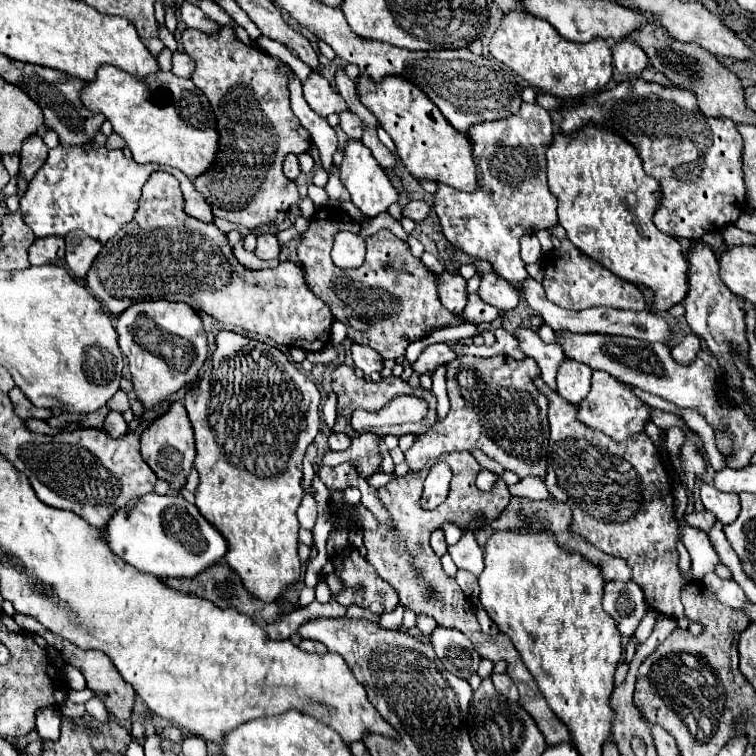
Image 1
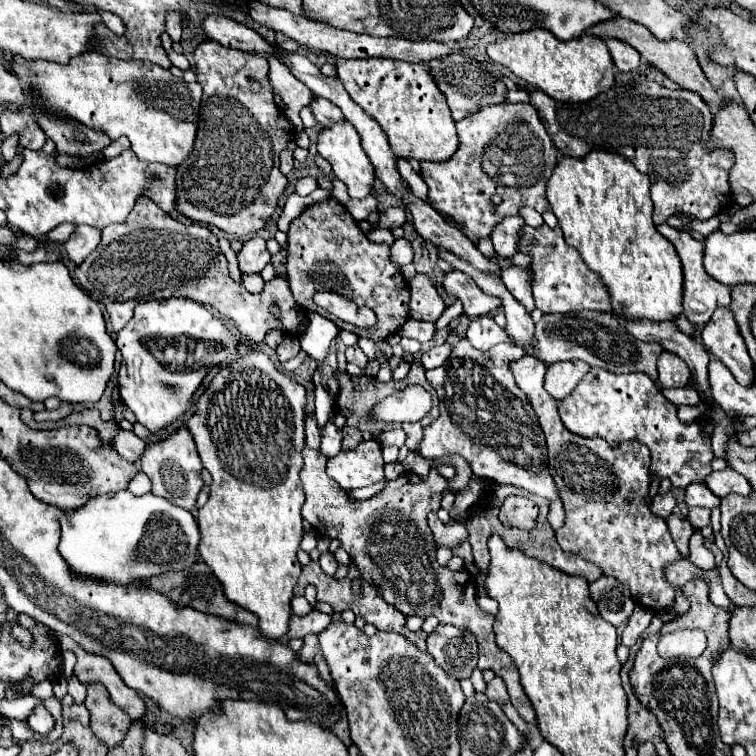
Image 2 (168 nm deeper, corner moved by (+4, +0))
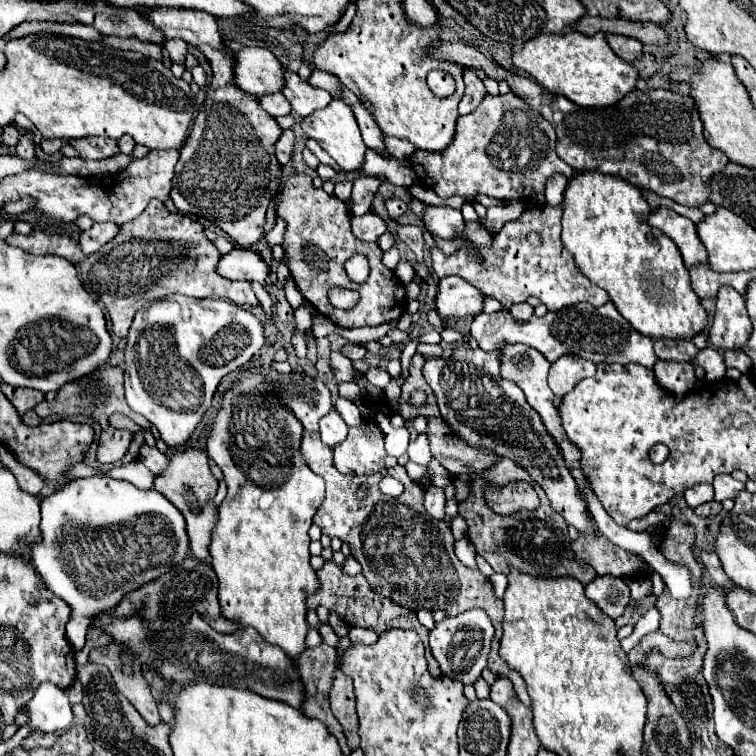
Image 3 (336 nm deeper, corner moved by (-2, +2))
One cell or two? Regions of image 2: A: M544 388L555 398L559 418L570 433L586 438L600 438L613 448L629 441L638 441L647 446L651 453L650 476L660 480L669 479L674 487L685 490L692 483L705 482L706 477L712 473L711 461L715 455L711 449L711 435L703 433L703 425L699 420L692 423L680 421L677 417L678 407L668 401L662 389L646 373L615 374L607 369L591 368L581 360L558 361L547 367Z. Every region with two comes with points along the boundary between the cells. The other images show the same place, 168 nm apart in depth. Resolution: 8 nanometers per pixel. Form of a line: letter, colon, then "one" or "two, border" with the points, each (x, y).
A: two, border (591, 368), (576, 386), (557, 402)

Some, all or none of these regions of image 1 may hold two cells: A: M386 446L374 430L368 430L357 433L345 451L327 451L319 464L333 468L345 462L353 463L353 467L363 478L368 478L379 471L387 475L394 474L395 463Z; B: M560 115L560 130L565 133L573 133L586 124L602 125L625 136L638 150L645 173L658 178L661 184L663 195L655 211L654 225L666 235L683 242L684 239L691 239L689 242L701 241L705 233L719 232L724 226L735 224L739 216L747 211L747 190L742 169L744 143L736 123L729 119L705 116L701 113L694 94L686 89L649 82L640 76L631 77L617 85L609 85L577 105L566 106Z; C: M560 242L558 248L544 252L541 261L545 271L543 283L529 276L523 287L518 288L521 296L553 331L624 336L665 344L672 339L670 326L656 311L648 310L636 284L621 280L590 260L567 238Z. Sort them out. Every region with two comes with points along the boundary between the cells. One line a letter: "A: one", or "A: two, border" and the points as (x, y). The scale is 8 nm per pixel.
A: two, border (380, 438), (378, 440), (378, 448), (382, 456), (381, 470)
B: one
C: two, border (542, 283), (543, 292), (552, 302), (572, 310), (597, 306), (647, 310)

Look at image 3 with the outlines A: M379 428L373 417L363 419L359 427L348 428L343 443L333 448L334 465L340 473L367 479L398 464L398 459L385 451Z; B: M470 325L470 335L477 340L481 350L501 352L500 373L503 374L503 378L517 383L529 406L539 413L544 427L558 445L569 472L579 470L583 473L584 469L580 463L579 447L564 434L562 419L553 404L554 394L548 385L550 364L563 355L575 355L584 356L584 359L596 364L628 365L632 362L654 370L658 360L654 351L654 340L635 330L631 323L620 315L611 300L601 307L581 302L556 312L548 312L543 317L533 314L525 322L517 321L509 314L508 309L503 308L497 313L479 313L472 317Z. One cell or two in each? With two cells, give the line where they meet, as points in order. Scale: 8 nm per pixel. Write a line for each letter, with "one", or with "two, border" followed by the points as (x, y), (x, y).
A: one
B: two, border (500, 350), (505, 345), (521, 343), (534, 347), (549, 364)

